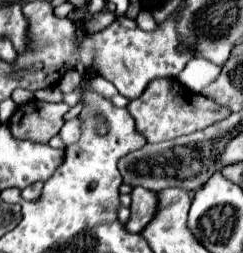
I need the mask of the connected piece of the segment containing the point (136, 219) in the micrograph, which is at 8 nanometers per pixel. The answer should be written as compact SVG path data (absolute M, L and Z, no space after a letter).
M133 188L133 192L131 192L131 216L125 222L125 230L139 234L143 230L143 226L147 226L147 222L153 218L155 208L157 208L155 192Z

